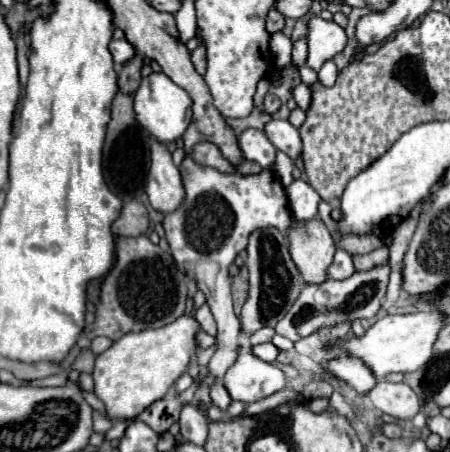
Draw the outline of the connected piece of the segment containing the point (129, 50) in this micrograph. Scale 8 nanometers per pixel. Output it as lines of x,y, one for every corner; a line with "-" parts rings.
112,39
110,45
108,45
110,53
112,53
112,59
114,59
114,65
124,65
128,59
134,57
134,47
126,41
126,39

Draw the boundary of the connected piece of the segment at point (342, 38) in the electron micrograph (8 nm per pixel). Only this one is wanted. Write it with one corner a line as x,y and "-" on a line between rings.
312,17
308,21
308,59
306,65
318,71
324,61
332,59
346,45
346,33
334,21

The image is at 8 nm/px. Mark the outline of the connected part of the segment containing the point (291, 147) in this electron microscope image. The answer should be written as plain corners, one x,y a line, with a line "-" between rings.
270,119
264,125
264,133
270,139
270,143
278,149
284,151
290,159
296,159
302,151
302,139
298,129
284,119

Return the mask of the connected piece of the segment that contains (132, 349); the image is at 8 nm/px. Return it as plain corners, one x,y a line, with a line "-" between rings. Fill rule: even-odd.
182,315
164,327
128,333
100,353
94,363
92,379
94,395
104,403
106,415
110,419
136,419
154,401
162,399
196,355
198,347
194,337
198,331
198,321
190,315

